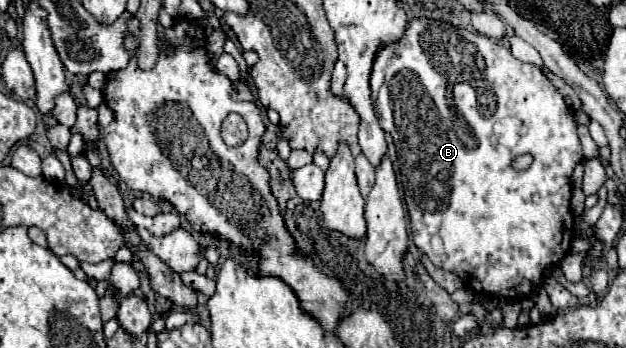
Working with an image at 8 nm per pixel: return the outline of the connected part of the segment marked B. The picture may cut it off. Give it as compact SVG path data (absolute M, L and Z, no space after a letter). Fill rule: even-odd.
M427 17L413 19L407 25L407 31L397 47L385 47L379 51L371 73L371 91L377 93L375 109L379 115L379 123L383 131L387 131L393 137L393 143L397 147L413 243L431 259L433 265L459 275L465 287L469 289L483 291L509 301L521 301L525 295L531 295L541 285L539 279L545 279L545 275L555 265L559 265L561 259L567 255L575 229L575 221L571 213L571 173L575 165L583 161L583 153L577 137L575 115L571 107L565 103L565 99L561 97L561 93L553 87L553 83L543 75L543 71L537 65L515 59L505 45L499 45L499 41L485 37L477 31L471 33L467 29L455 27L449 21L427 19ZM525 153L531 153L535 157L531 167L525 171L513 169L513 159ZM523 287L527 287L529 291L523 293Z

